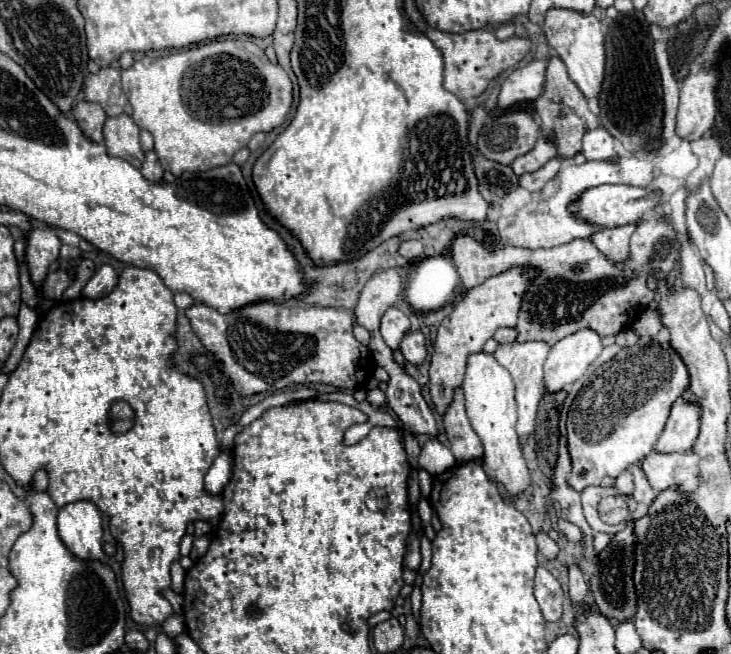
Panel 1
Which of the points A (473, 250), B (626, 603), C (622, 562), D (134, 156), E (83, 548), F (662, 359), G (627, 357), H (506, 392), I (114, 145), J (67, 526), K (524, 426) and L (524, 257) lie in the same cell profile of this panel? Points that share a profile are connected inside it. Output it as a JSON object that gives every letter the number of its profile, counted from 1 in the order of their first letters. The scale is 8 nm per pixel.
{"A":1,"B":2,"C":2,"D":3,"E":4,"F":5,"G":5,"H":6,"I":3,"J":4,"K":7,"L":1}

